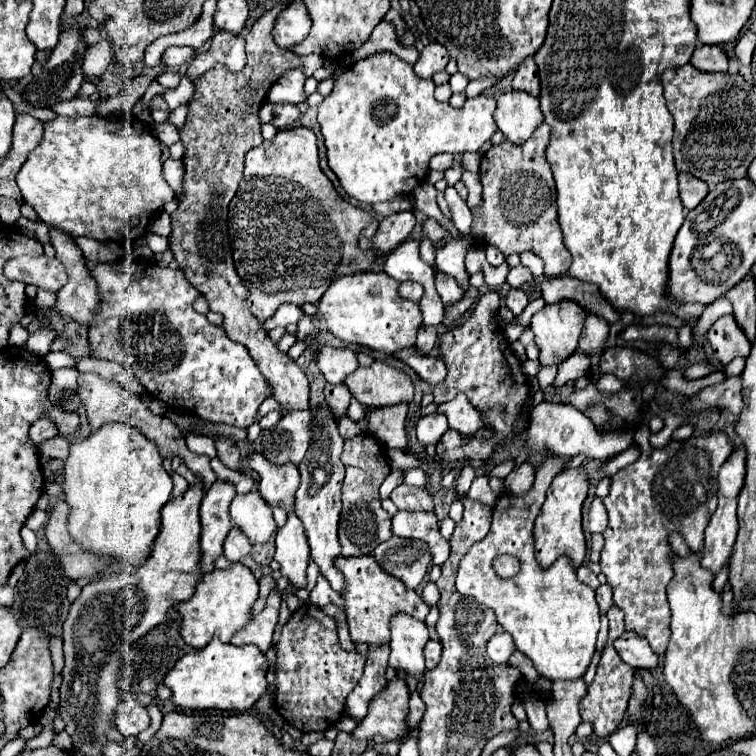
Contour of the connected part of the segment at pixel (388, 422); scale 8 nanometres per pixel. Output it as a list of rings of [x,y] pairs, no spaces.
[[[393,404],[380,408],[367,408],[369,434],[377,438],[385,448],[405,450],[407,446],[406,418],[407,404]]]

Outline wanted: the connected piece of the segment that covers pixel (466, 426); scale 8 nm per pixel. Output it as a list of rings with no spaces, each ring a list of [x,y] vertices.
[[[457,394],[451,402],[439,404],[437,412],[445,414],[449,420],[449,428],[453,428],[461,434],[475,436],[485,426],[481,412],[469,402],[467,396],[461,396],[461,394]]]

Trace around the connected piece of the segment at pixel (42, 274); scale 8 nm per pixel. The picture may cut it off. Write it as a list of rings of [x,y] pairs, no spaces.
[[[19,256],[5,264],[5,276],[9,280],[21,280],[25,284],[33,284],[37,288],[45,288],[57,292],[67,282],[65,266],[55,256]]]

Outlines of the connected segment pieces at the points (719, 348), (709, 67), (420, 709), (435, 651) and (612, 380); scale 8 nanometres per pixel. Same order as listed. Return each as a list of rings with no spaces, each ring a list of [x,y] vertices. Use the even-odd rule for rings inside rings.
[[[733,314],[721,316],[709,330],[709,344],[713,348],[715,358],[725,366],[733,358],[747,358],[751,352],[751,342],[745,336],[743,328],[737,324]]]
[[[697,46],[691,64],[703,72],[725,72],[727,70],[727,54],[721,46]]]
[[[413,690],[409,697],[409,714],[407,716],[407,724],[409,724],[410,731],[418,726],[423,714],[425,714],[425,704],[423,704],[419,692]]]
[[[429,640],[425,644],[425,660],[427,660],[427,668],[435,668],[439,664],[441,658],[441,642],[439,640]]]
[[[603,376],[603,378],[597,382],[597,388],[599,388],[601,392],[617,392],[623,384],[625,384],[625,382],[621,382],[621,380],[615,378],[615,376]]]

